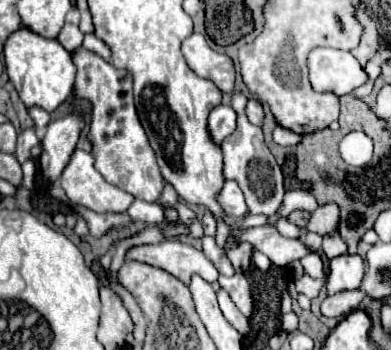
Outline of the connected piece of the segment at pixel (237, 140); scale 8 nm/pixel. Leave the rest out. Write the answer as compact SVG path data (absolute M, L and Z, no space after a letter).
M235 91L231 97L231 107L237 111L239 117L237 117L235 133L231 133L221 145L221 149L223 149L223 175L225 175L225 179L237 181L237 185L241 187L241 191L245 195L247 209L251 215L275 217L277 209L283 203L283 195L286 193L286 189L283 189L283 173L263 141L261 127L251 125L249 119L245 117L245 105L247 105L247 97L241 91Z

